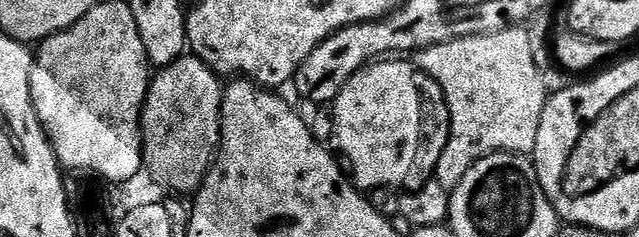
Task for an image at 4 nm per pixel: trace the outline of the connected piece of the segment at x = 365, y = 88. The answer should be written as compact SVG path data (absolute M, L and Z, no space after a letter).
M381 58L366 64L346 82L332 105L333 136L341 147L340 155L349 159L347 168L358 189L401 184L408 178L409 171L417 160L417 150L421 146L421 92L417 89L418 73L414 65L410 61L409 65L405 60L408 59Z

